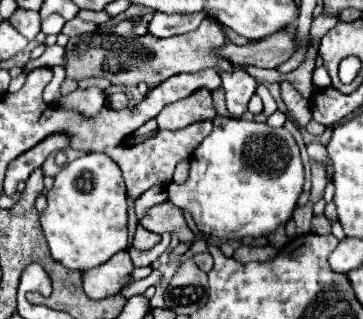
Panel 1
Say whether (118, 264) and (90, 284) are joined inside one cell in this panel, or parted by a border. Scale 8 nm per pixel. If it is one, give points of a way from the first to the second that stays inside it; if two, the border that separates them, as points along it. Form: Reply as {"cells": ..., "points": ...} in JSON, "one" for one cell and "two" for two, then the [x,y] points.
{"cells":"one","points":[[105,279]]}

